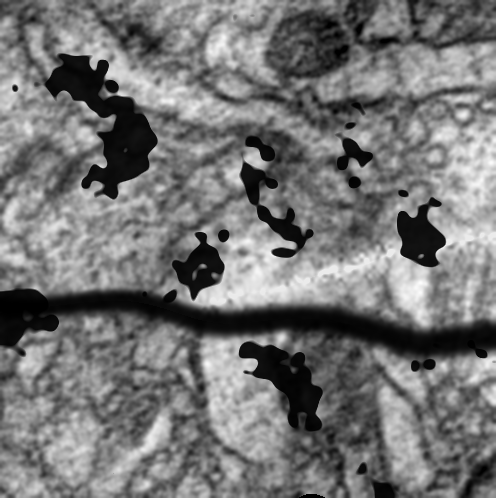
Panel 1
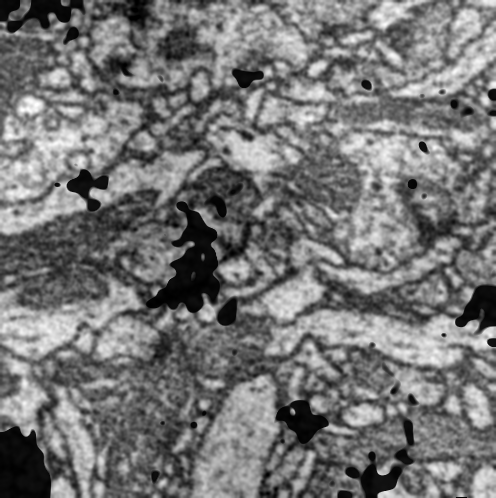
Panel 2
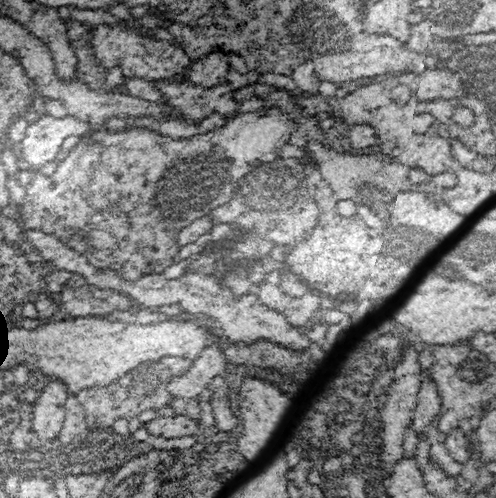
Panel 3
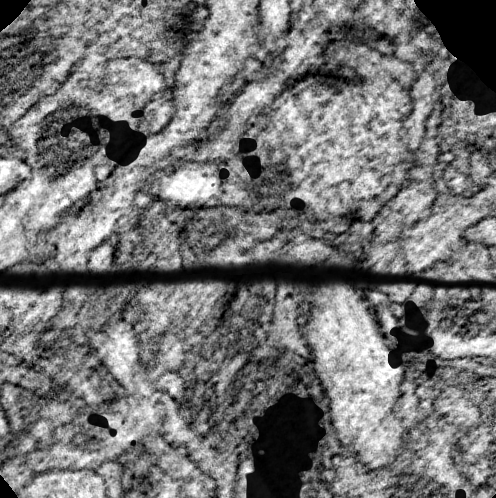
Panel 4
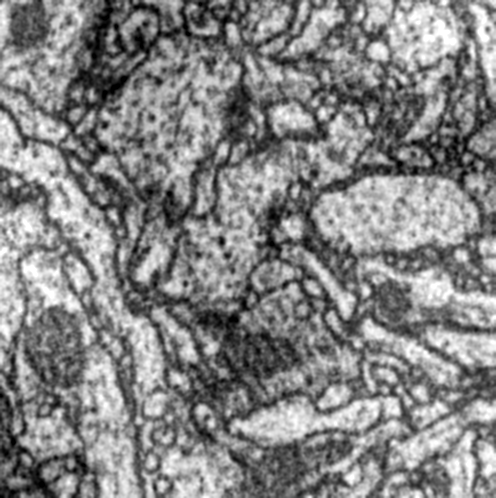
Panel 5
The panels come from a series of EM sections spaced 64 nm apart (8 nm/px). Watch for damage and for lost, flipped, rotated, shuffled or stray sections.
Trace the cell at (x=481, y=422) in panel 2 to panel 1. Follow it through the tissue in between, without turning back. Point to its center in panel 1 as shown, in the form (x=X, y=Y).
(x=35, y=358)

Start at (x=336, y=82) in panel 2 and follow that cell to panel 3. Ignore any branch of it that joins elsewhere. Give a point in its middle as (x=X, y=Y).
(x=140, y=57)

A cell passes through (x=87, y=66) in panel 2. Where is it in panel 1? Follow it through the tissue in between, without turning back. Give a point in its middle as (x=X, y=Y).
(x=437, y=18)

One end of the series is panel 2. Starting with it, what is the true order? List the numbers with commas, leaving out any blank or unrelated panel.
2, 3, 4, 1, 5

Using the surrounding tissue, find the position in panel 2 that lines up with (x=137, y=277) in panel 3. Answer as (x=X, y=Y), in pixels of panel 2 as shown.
(x=378, y=269)

